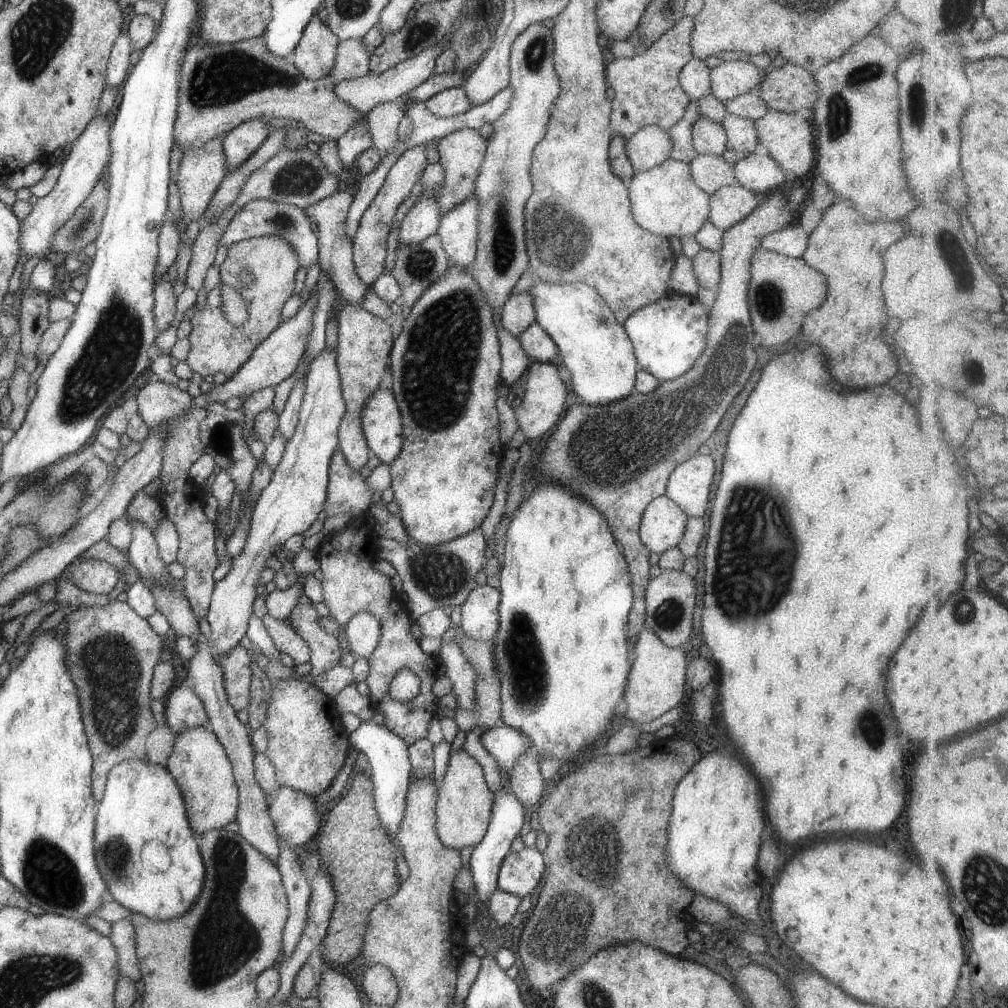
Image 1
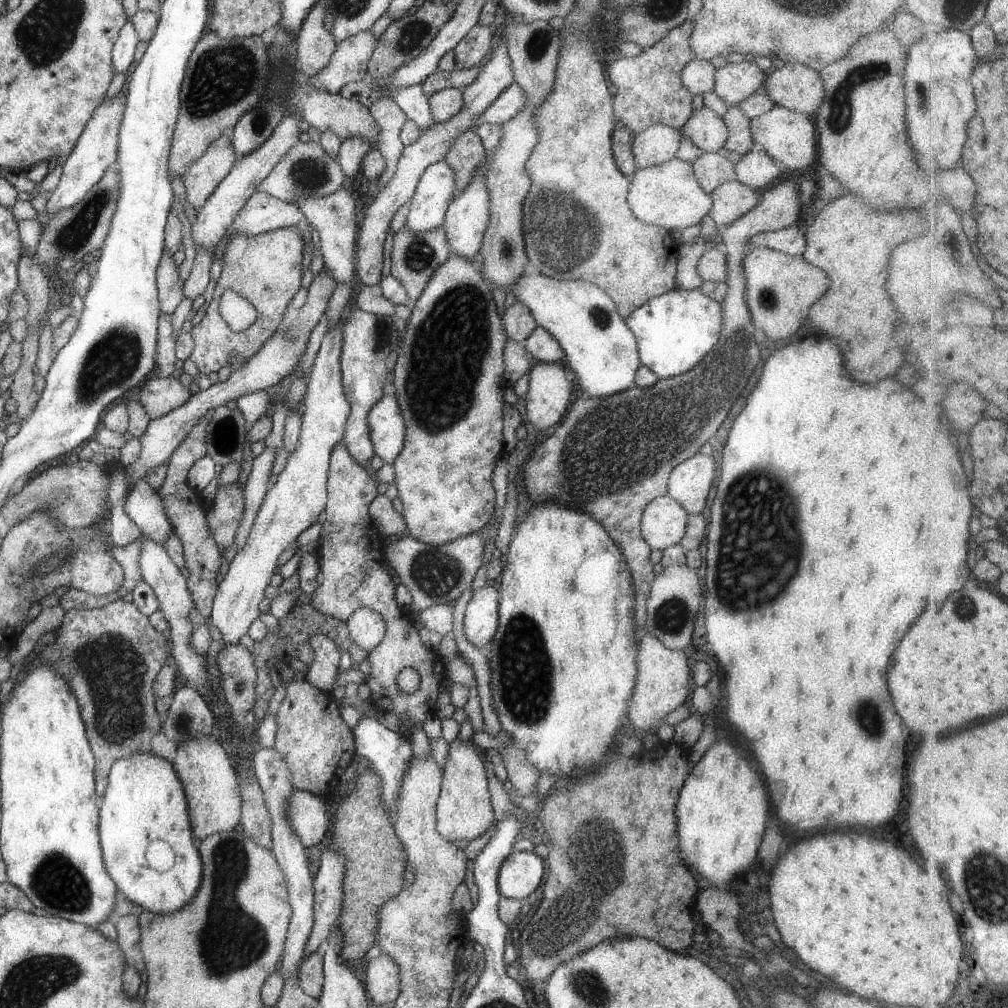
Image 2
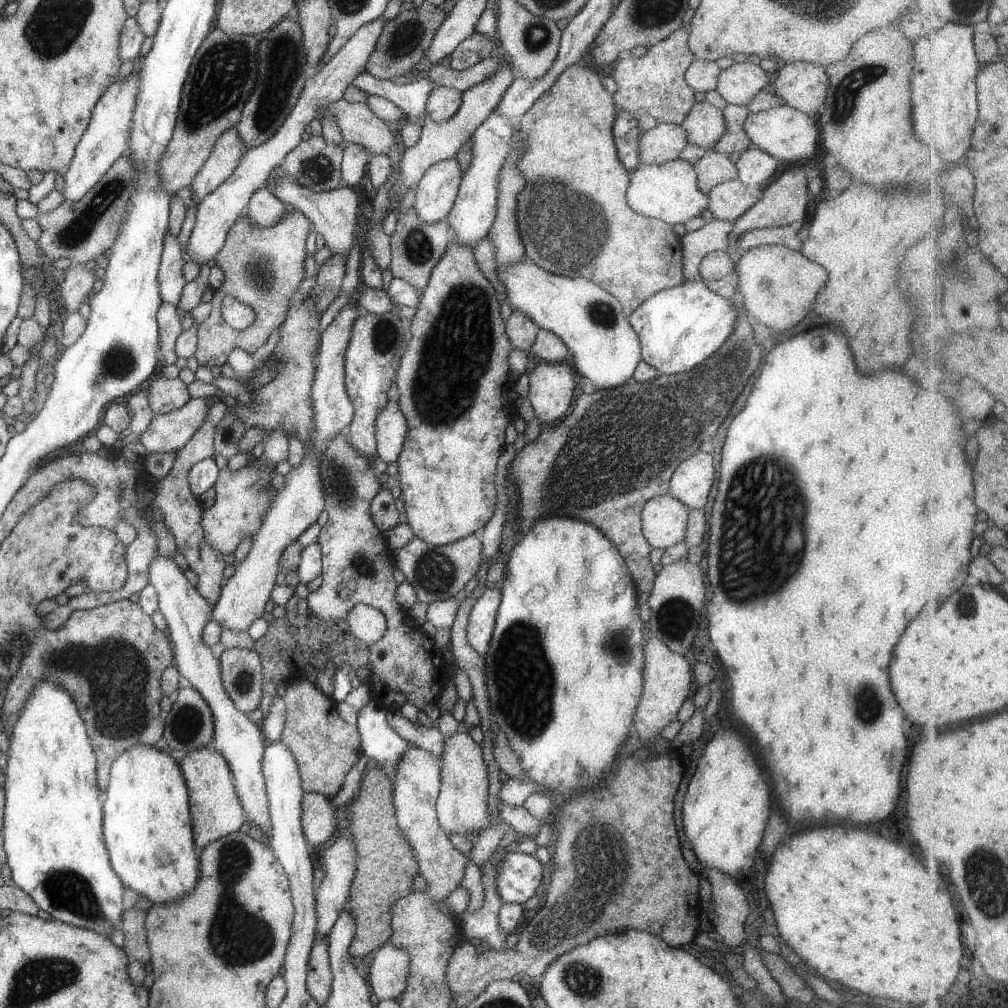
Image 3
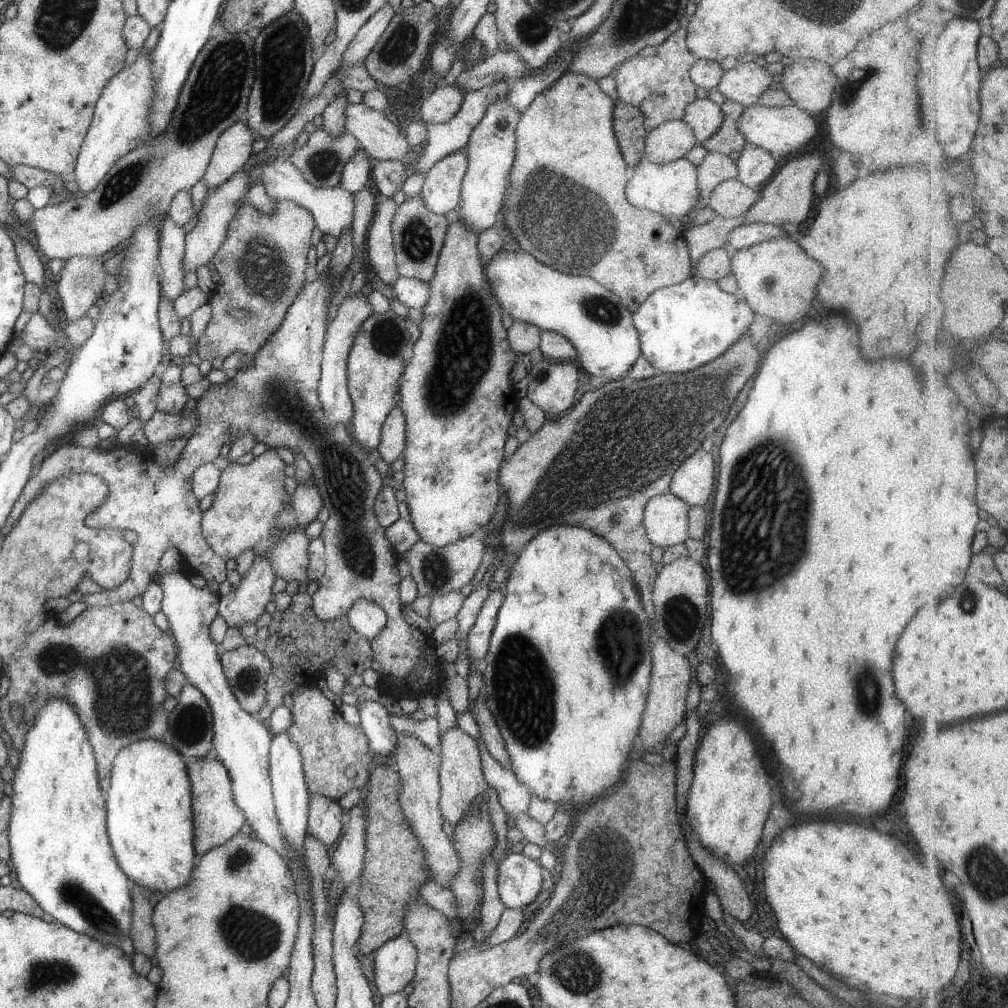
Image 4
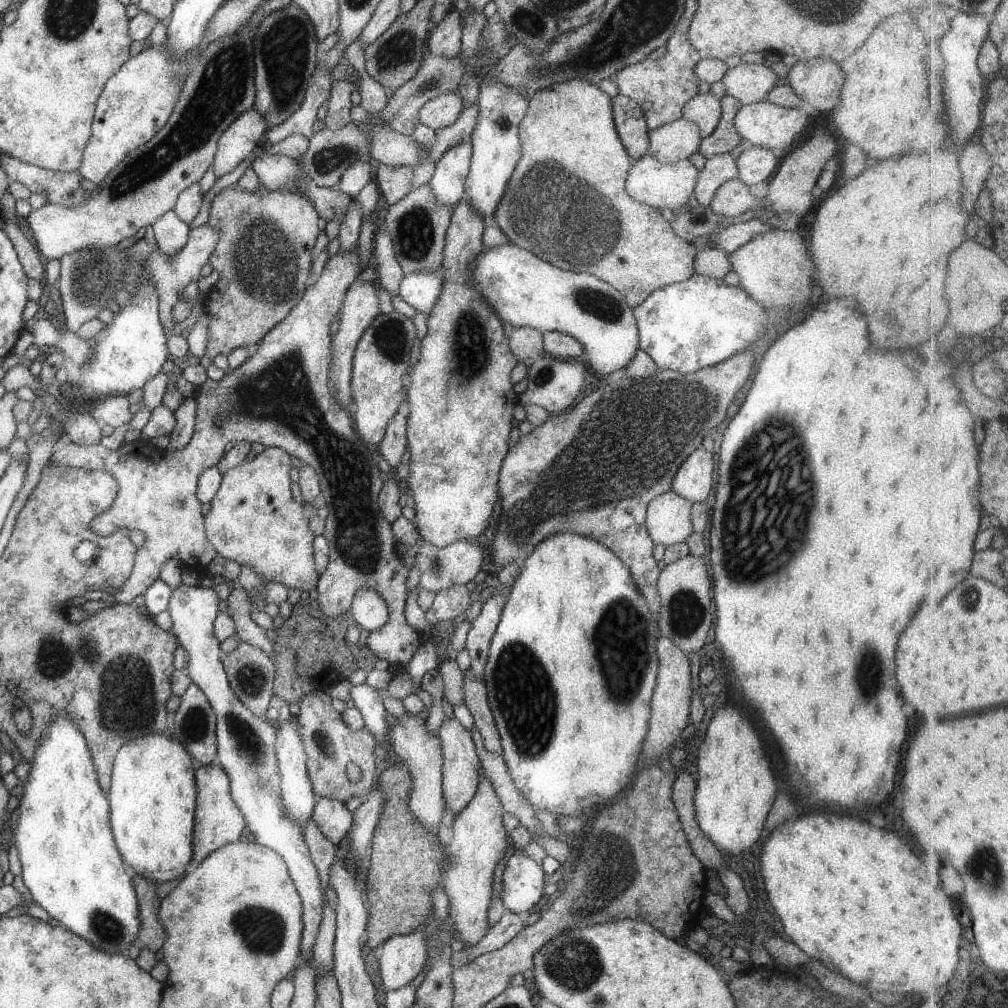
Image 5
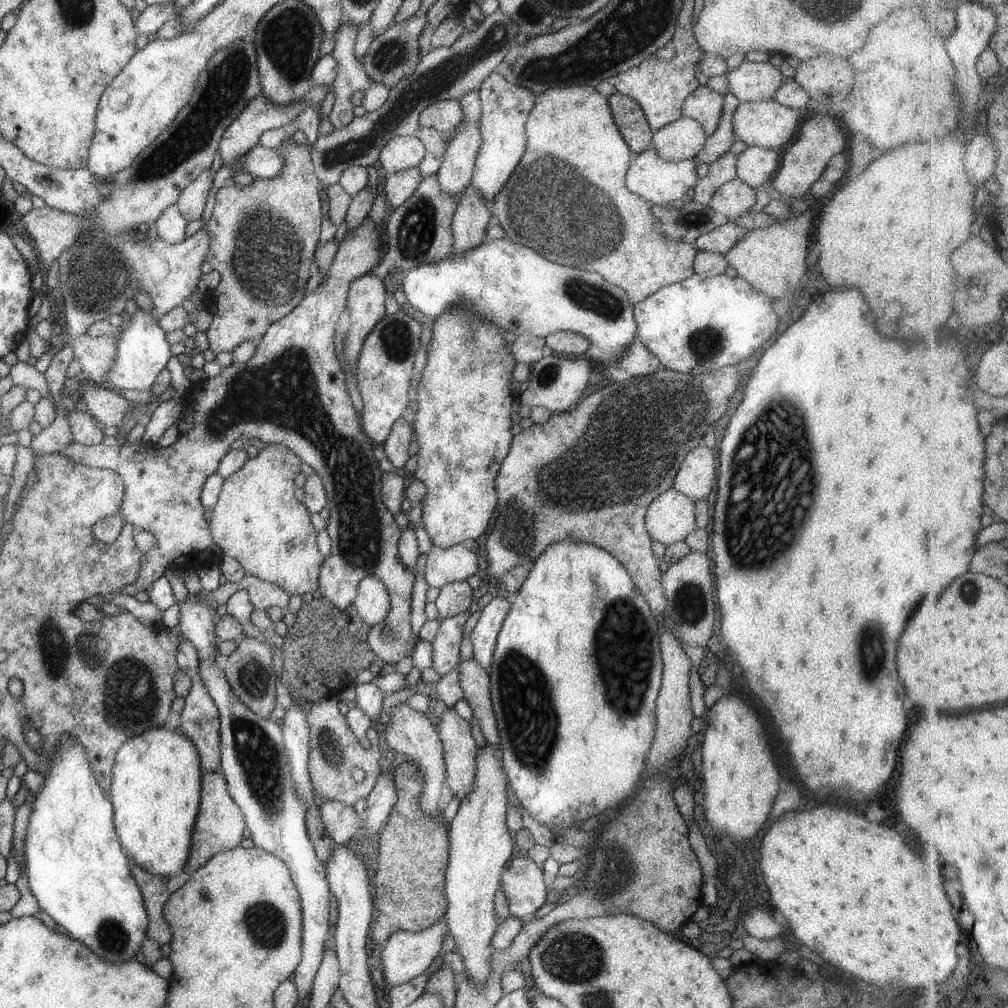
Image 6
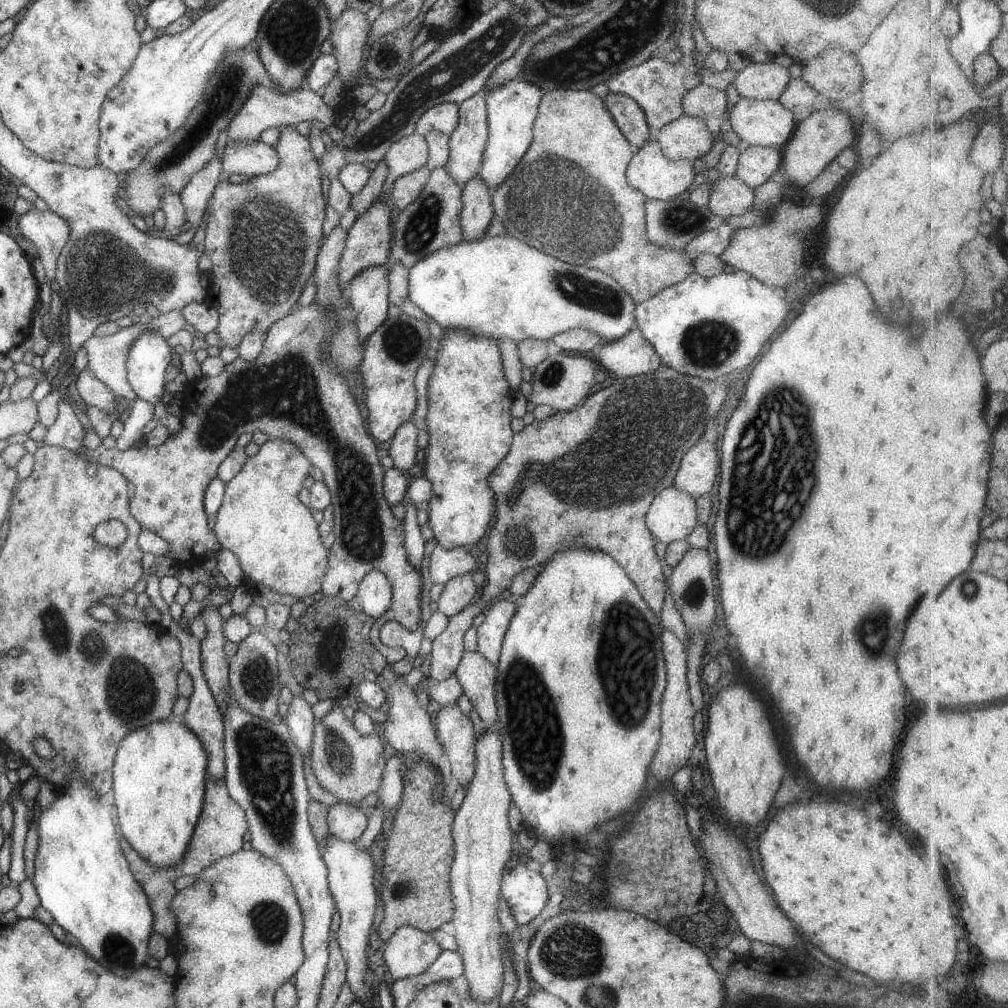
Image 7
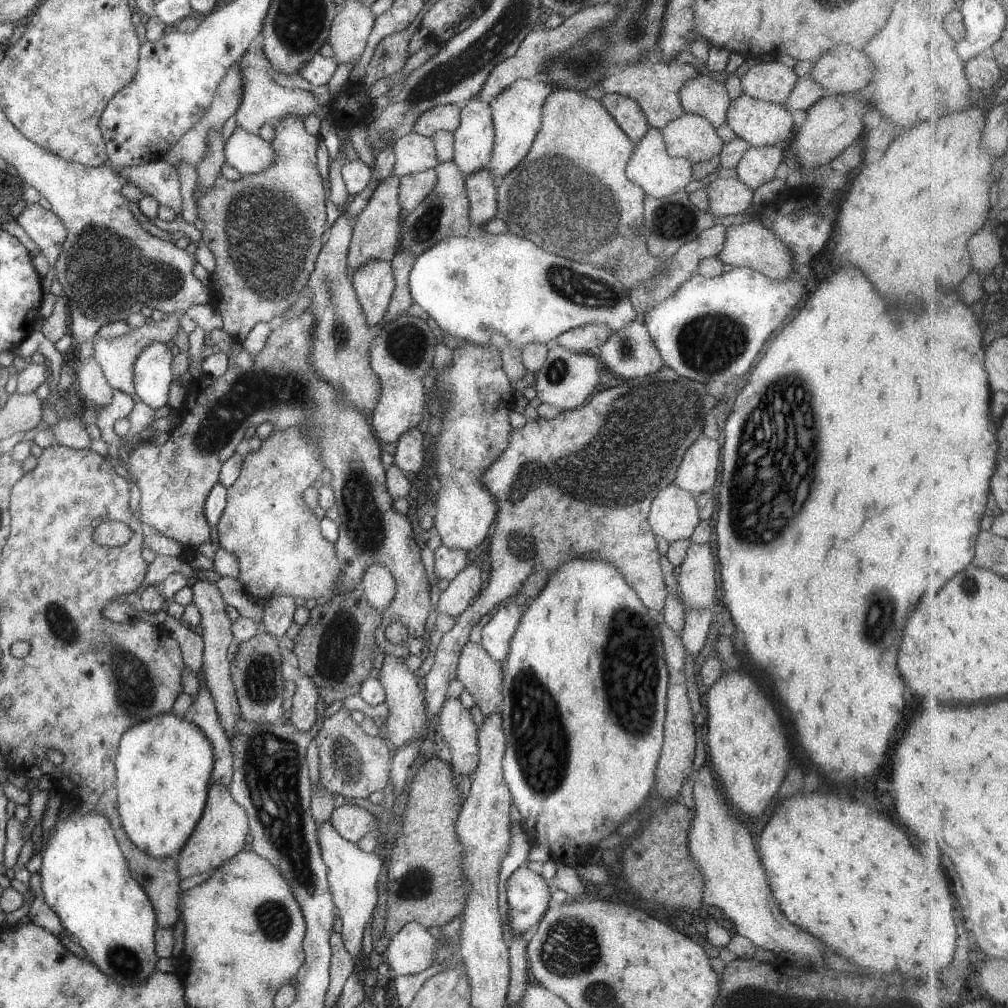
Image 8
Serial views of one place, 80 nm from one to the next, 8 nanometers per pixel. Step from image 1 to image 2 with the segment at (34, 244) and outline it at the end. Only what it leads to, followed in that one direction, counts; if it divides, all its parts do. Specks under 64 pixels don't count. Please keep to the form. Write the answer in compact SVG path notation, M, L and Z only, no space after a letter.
M125 92L117 93L114 97L101 101L101 104L96 106L91 113L69 156L62 159L62 172L59 182L51 192L49 200L47 200L45 214L38 215L35 218L39 221L41 231L46 220L52 217L53 213L65 207L73 206L77 201L80 201L83 195L101 178L107 166L115 162L118 128L121 124L125 99Z

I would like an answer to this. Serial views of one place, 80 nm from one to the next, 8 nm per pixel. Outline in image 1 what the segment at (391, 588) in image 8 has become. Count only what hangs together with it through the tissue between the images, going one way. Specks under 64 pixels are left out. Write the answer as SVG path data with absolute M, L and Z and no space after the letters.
M365 611L358 612L347 619L348 621L343 625L350 653L355 657L367 659L378 643L380 622L377 617Z

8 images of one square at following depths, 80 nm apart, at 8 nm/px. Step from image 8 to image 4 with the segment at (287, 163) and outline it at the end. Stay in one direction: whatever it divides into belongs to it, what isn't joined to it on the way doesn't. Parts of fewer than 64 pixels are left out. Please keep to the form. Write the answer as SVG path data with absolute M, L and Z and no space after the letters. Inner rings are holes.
M243 200L243 203L239 203L234 210L234 215L229 219L229 222L226 224L225 238L221 243L221 246L217 249L217 252L213 254L210 258L210 267L218 272L220 275L219 284L215 285L213 292L207 298L207 303L210 306L210 319L203 331L203 334L198 338L197 341L197 353L200 359L205 359L208 361L213 360L213 358L220 358L223 360L225 357L228 357L232 352L243 353L246 357L250 357L254 352L265 342L266 338L269 338L269 335L277 330L277 327L281 324L281 321L284 319L284 314L288 309L288 306L295 300L295 297L298 295L299 290L301 290L303 284L303 272L307 268L305 262L305 256L307 250L309 250L309 236L311 236L311 230L315 228L314 218L309 214L309 211L302 206L299 206L297 203L288 201L288 200L274 200L273 212L266 215L265 213L260 213L251 203ZM239 306L243 311L246 312L245 318L236 319L233 318L229 313L228 309L230 307Z

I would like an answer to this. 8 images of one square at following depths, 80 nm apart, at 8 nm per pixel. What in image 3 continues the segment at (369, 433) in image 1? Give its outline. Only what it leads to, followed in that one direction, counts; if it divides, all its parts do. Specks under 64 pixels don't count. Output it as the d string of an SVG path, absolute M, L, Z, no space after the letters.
M387 401L377 413L374 433L377 456L387 464L396 462L406 435L405 417L400 413L398 402Z

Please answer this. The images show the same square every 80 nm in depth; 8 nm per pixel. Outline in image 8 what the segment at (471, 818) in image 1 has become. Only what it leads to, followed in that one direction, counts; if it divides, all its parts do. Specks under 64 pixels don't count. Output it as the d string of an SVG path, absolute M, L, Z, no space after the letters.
M449 697L443 701L440 711L437 714L439 718L439 731L437 733L438 743L449 749L451 758L448 761L452 766L454 775L472 775L478 757L478 727L472 719L468 708L465 708L458 698Z

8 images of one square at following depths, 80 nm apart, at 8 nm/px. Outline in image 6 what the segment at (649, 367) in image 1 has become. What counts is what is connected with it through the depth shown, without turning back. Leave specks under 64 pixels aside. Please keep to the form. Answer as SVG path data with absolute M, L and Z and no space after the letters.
M693 273L685 280L657 289L647 298L632 305L636 322L637 340L658 358L659 364L683 374L713 374L721 366L731 366L746 360L775 332L777 315L771 297L754 289L744 278L729 277L723 273L714 277L702 277Z

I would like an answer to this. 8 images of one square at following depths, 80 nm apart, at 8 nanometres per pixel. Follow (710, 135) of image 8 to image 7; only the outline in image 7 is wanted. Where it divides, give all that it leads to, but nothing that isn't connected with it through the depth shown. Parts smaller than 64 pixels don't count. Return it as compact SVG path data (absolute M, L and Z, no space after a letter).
M685 114L668 122L652 136L665 158L689 162L703 156L713 146L716 137L700 118Z

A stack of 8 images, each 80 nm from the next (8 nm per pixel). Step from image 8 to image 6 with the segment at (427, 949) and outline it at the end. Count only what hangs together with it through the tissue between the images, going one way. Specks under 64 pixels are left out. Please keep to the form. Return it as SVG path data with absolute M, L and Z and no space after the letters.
M444 916L437 922L422 931L395 931L387 937L387 940L380 946L382 976L387 988L407 982L410 978L416 977L427 969L433 958L435 958L443 935L446 934L446 921Z

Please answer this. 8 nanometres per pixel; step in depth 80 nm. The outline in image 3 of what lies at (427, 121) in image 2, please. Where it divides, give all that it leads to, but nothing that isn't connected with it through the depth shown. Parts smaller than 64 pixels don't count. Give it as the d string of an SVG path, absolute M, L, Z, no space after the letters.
M361 71L350 80L350 85L366 95L377 95L392 101L410 120L417 120L421 124L426 121L425 101L434 86L433 81L428 78L399 85L397 81L376 79L367 71Z

